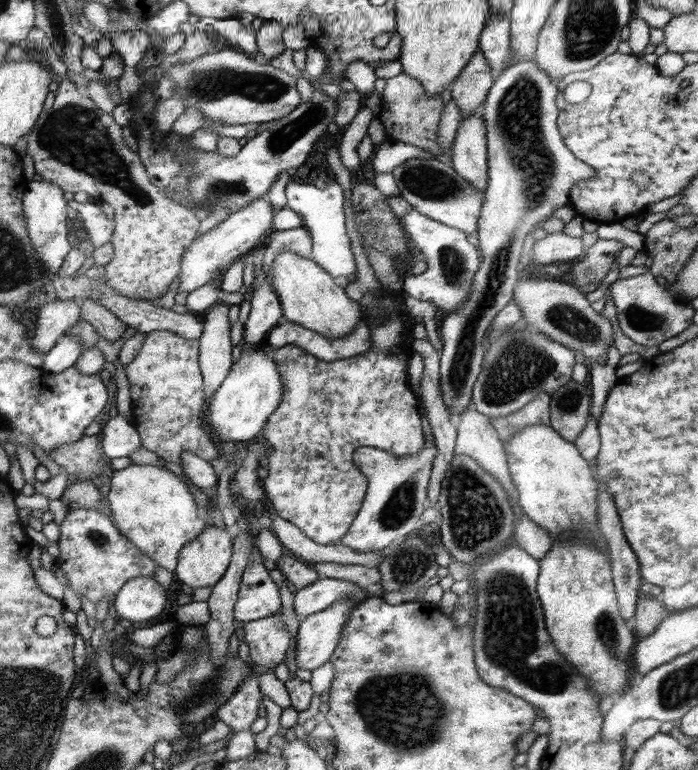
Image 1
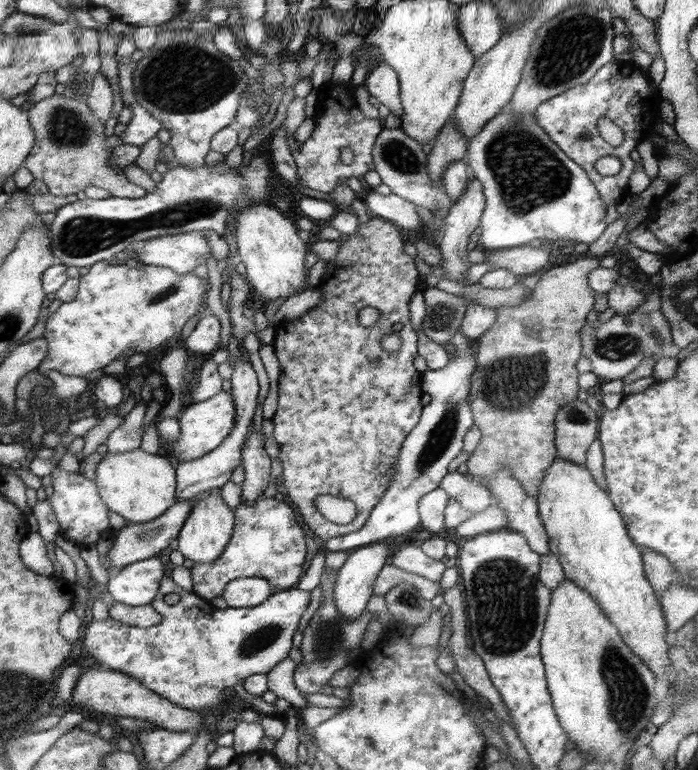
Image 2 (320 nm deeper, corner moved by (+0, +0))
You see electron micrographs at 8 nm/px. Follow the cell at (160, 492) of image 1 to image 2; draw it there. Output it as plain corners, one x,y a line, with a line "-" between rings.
140,449
123,452
123,454
107,452
95,466
94,484
107,511
118,514
129,523
153,520
175,502
173,499
176,486
174,466
161,453
147,454

